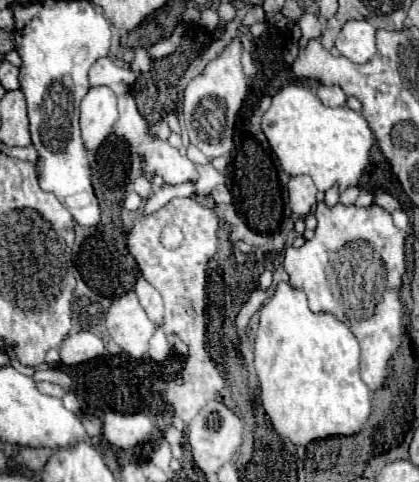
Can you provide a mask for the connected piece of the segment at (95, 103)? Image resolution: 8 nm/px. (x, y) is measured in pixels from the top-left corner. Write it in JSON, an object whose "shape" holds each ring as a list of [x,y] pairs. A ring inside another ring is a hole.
{"shape":[[[97,86],[81,100],[81,138],[89,154],[93,154],[101,142],[111,134],[117,122],[117,98],[111,88]]]}

